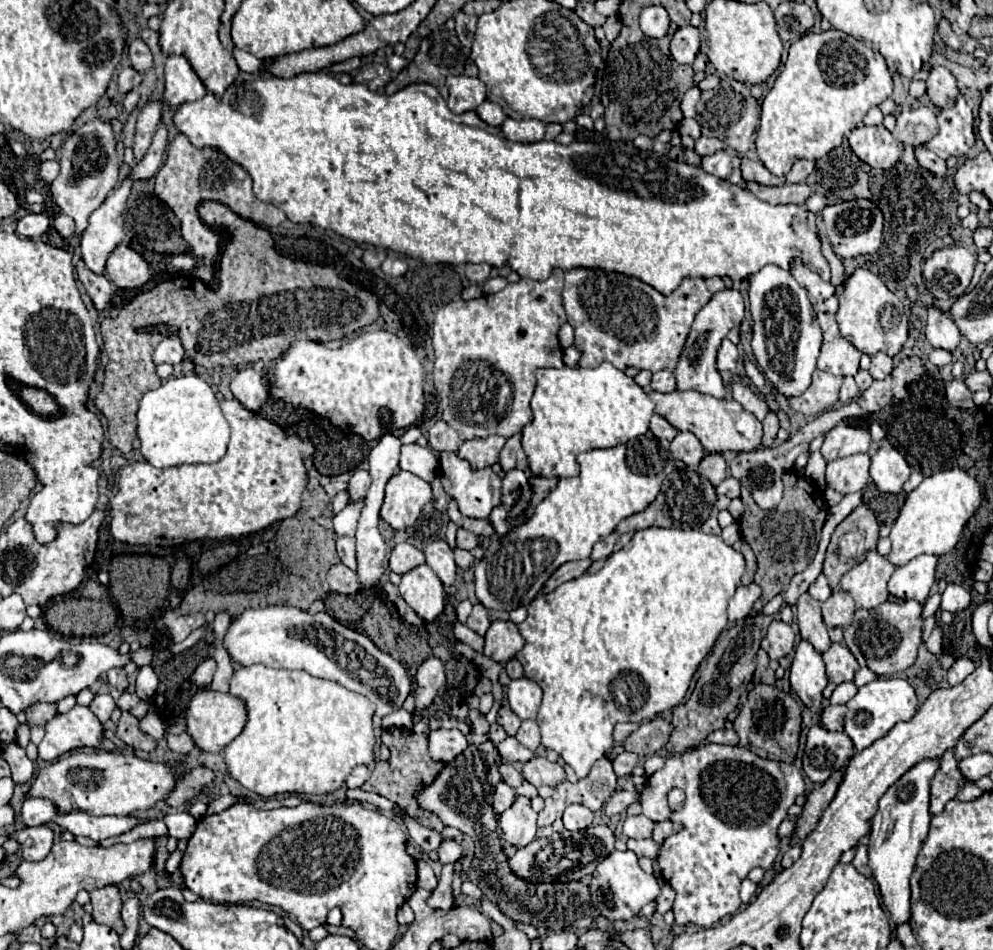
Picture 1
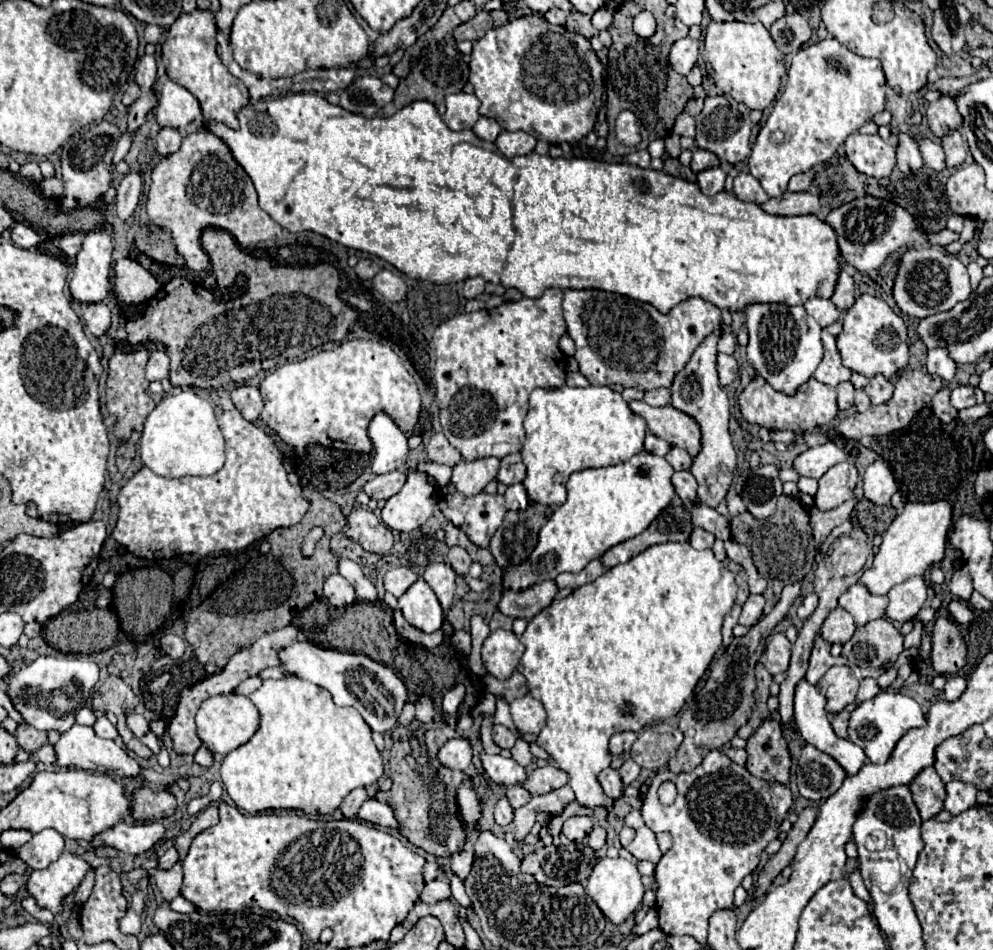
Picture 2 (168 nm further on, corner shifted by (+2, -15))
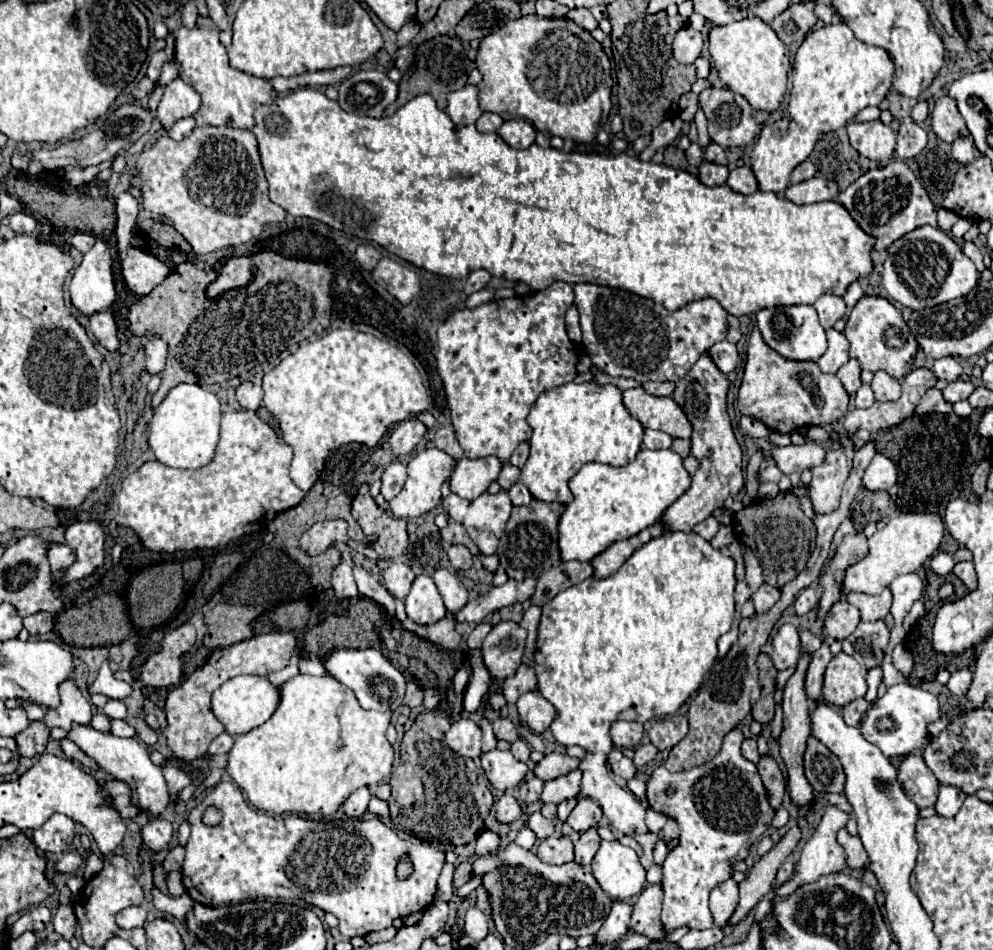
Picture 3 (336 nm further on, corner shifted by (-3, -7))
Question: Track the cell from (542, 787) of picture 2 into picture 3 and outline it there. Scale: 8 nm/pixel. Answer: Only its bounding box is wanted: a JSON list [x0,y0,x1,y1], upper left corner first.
[533,752,579,782]

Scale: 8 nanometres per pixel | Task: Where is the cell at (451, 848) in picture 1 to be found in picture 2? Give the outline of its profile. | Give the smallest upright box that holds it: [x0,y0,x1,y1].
[452,850,474,882]

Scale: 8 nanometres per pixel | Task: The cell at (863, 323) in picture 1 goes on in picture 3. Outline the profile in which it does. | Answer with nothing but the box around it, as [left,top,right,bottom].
[843,296,917,380]

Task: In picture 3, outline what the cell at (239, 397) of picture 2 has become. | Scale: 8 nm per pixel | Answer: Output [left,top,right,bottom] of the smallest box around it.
[237,382,263,410]

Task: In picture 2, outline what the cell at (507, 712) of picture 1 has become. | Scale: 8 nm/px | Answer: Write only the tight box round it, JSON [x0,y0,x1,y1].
[492,724,516,748]

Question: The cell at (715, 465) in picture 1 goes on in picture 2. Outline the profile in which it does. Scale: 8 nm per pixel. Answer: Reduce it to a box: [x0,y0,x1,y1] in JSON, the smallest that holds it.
[672,328,736,508]

